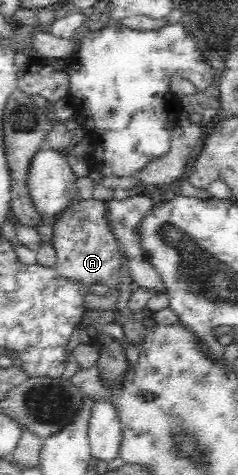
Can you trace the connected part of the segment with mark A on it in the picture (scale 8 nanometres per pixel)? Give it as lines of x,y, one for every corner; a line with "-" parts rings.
92,197
75,200
53,220
52,240
57,258
54,267
60,276
87,288
103,284
111,290
120,285
121,254
106,217
103,201

